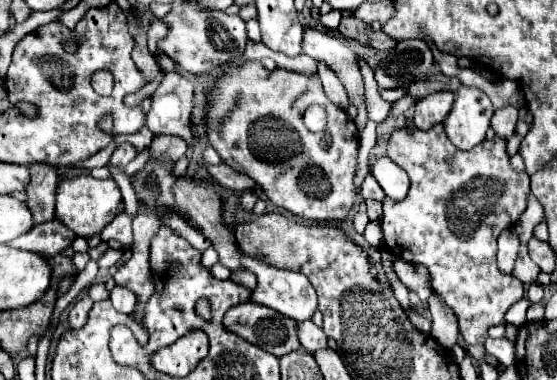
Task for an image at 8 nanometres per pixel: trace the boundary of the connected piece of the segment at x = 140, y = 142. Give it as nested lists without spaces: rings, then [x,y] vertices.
[[[144,126],[140,132],[136,132],[134,136],[124,136],[126,138],[126,142],[130,142],[130,144],[134,144],[138,150],[142,150],[142,148],[146,148],[146,146],[150,146],[150,142],[152,142],[152,138],[154,138],[154,134]]]

